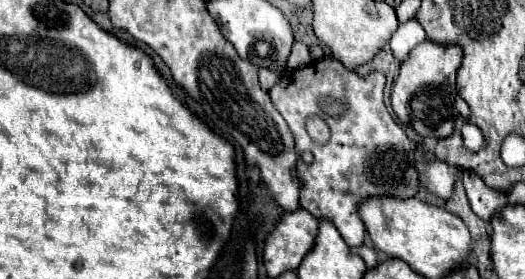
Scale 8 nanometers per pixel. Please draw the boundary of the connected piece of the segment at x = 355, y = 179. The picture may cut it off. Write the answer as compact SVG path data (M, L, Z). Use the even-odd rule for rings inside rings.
M323 57L311 61L307 67L297 71L287 71L281 81L269 91L275 109L287 121L293 137L295 151L311 151L313 163L303 163L297 159L297 177L301 181L299 203L303 209L315 217L327 217L335 223L337 231L349 247L363 245L365 227L357 215L357 203L369 195L391 195L407 199L417 195L417 171L413 167L413 147L415 141L409 139L403 125L397 123L383 105L385 75L379 71L359 77L349 71L333 57ZM337 97L347 101L347 111L343 117L329 117L319 109L319 99ZM321 115L331 129L331 141L327 145L313 145L305 131L305 117Z

